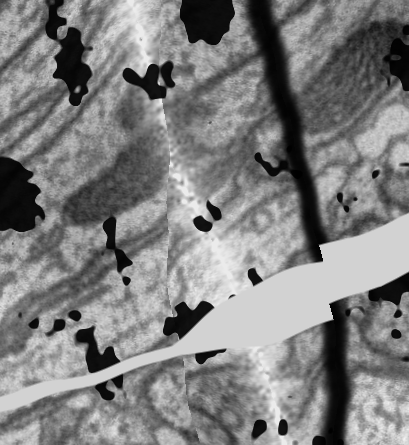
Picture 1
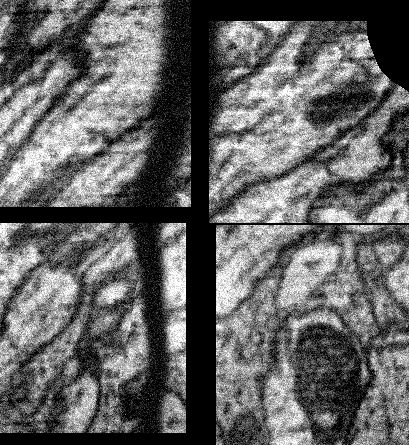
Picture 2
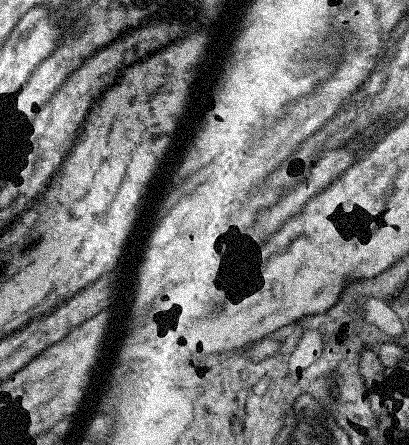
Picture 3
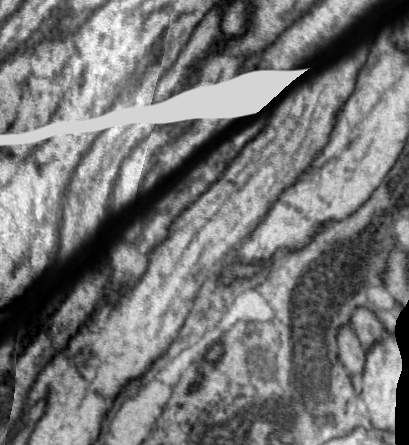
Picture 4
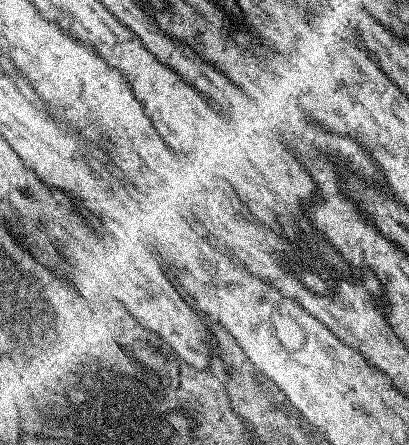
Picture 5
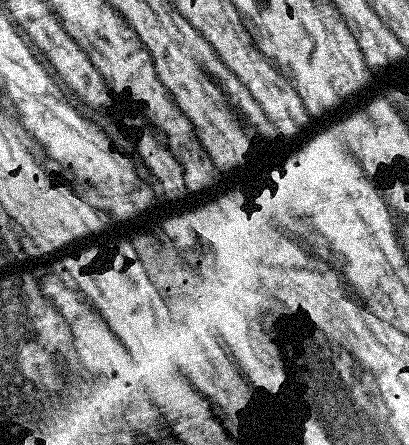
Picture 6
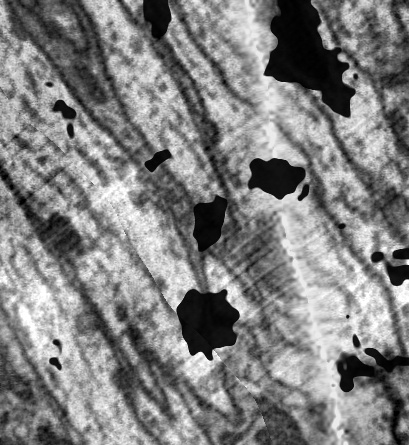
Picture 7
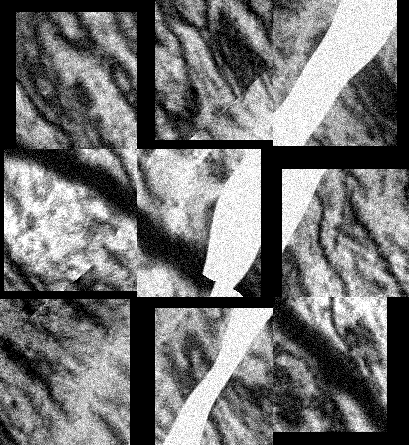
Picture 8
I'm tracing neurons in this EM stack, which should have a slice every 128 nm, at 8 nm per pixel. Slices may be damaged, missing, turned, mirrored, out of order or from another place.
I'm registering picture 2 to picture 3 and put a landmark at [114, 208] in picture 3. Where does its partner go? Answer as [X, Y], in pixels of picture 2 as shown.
[95, 108]

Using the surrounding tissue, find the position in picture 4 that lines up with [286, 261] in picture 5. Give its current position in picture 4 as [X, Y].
[55, 332]

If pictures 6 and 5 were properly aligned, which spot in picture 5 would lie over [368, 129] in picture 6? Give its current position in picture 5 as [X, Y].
[385, 124]

